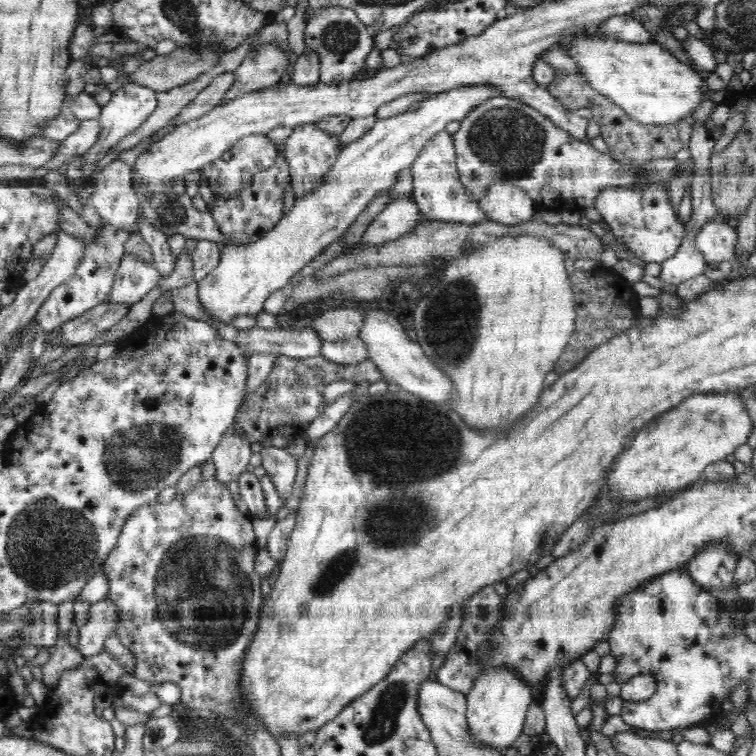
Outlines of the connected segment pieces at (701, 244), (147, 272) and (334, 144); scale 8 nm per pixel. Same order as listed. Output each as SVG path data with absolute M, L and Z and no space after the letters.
M716 220L704 224L694 238L696 248L709 262L734 262L734 248L738 242L736 228L729 226L724 220Z
M124 253L112 282L110 299L107 303L128 304L132 306L140 301L160 282L160 273L156 265Z
M316 123L295 126L285 140L282 153L285 155L291 176L291 185L297 199L310 194L322 184L326 172L336 164L340 151L340 137L324 131Z

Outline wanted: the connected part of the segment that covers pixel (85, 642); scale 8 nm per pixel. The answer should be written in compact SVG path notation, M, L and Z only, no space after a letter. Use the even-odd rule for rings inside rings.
M106 595L94 603L89 610L89 619L79 627L77 650L84 657L91 657L103 651L104 642L118 628L118 609Z

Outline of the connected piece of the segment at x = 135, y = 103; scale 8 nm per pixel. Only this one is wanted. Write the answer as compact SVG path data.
M126 80L125 83L116 89L112 93L112 99L102 107L102 112L98 116L98 123L102 127L100 132L100 138L96 140L96 144L84 154L84 166L80 168L85 174L82 184L86 185L87 177L96 169L97 162L103 158L108 152L111 152L113 148L118 144L124 135L135 131L147 118L156 110L158 106L158 100L156 99L156 91L140 85L140 83L134 83L134 81Z

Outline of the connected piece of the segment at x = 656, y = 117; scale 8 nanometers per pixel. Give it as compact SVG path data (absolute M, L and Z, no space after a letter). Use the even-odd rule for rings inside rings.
M582 36L566 37L562 47L574 57L580 74L596 92L610 98L640 124L668 126L690 120L694 110L706 101L706 78L656 42L632 43L611 36Z

